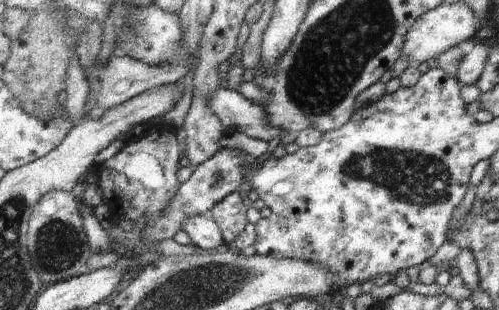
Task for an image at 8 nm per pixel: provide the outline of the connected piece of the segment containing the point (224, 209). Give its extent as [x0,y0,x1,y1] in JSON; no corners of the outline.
[209,192,247,244]

